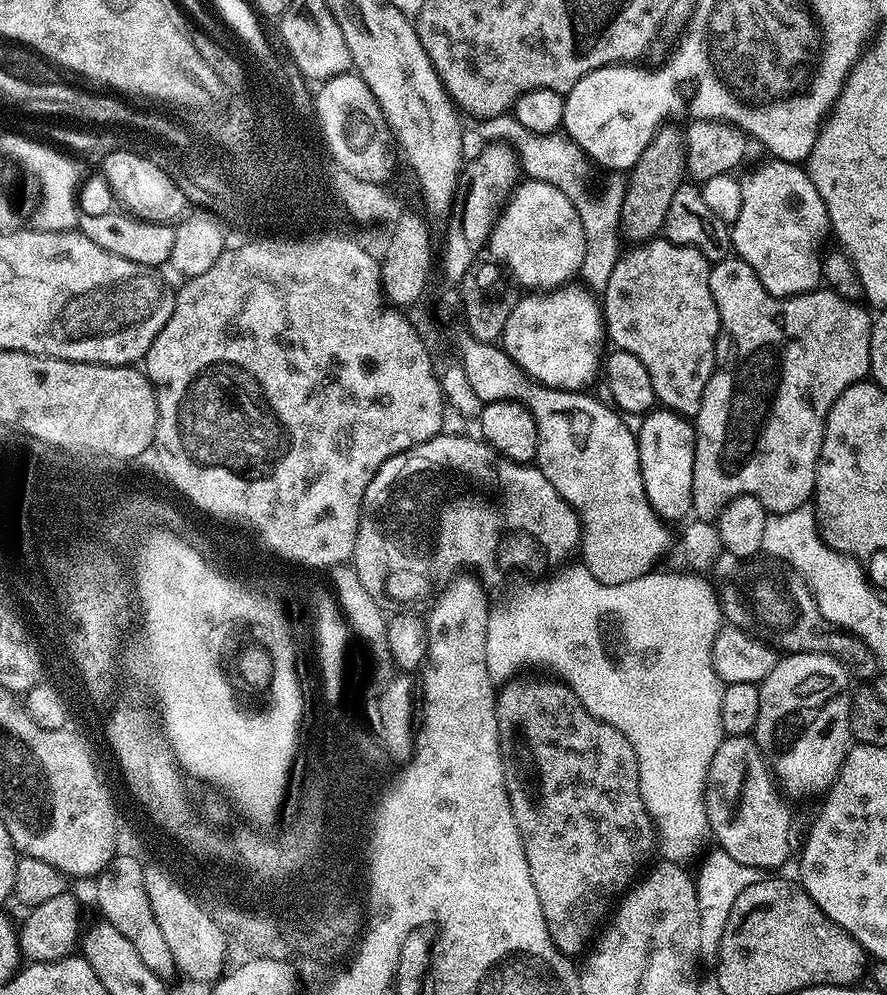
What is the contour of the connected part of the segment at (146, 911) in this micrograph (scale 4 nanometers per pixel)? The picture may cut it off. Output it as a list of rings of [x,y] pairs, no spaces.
[[[117,854],[111,862],[95,877],[96,904],[100,907],[99,915],[114,930],[118,930],[127,940],[134,942],[134,950],[142,957],[142,962],[154,970],[161,978],[175,971],[174,954],[170,954],[170,946],[166,946],[166,937],[158,930],[158,922],[154,918],[154,910],[150,906],[150,898],[146,898],[145,865],[139,864],[132,856]]]

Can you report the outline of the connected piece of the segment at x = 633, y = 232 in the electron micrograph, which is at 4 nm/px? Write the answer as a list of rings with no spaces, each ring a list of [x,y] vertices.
[[[672,126],[661,127],[626,176],[620,207],[620,236],[632,246],[655,240],[663,233],[666,210],[670,210],[670,198],[674,198],[686,180],[688,153],[685,133],[681,129],[679,132],[676,128],[668,127]]]

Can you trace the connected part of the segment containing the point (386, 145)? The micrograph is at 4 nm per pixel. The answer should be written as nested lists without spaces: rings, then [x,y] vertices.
[[[345,74],[325,80],[317,88],[320,89],[315,89],[314,92],[314,120],[316,124],[320,123],[324,144],[332,155],[331,163],[346,170],[347,173],[354,174],[364,182],[383,185],[392,176],[392,167],[396,164],[398,152],[394,147],[392,129],[389,128],[384,111],[378,106],[370,86],[366,86],[366,82],[359,74]]]

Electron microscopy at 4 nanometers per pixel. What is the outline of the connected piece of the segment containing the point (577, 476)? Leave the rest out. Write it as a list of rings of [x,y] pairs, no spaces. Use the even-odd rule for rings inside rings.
[[[455,337],[455,347],[460,351],[458,363],[466,370],[471,389],[483,402],[494,400],[519,400],[532,411],[538,426],[538,450],[535,463],[550,478],[550,482],[566,498],[567,502],[580,515],[582,541],[580,552],[582,562],[590,570],[596,581],[603,585],[622,585],[633,581],[655,569],[670,546],[669,525],[660,519],[652,509],[651,502],[642,482],[640,469],[640,448],[636,444],[636,432],[628,429],[629,421],[615,407],[603,404],[592,396],[584,396],[583,391],[563,392],[561,388],[547,388],[531,376],[527,376],[508,357],[499,343],[486,344],[481,340],[472,344],[471,340]]]

